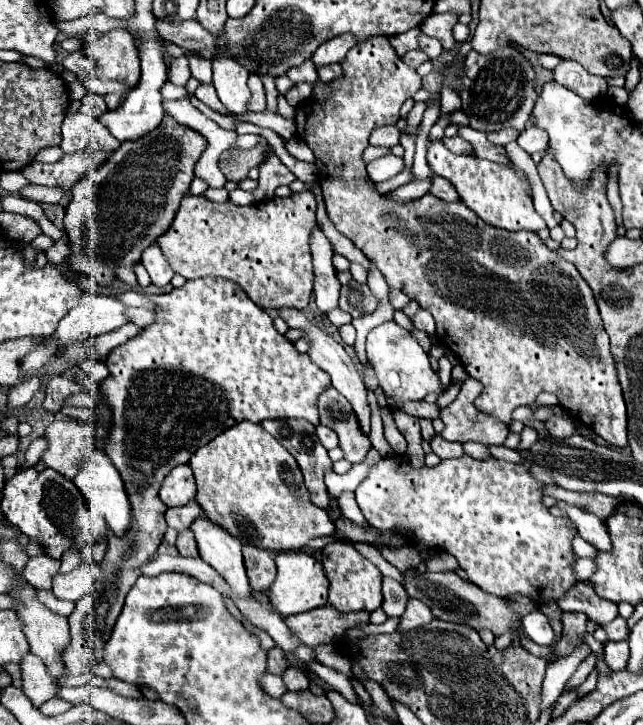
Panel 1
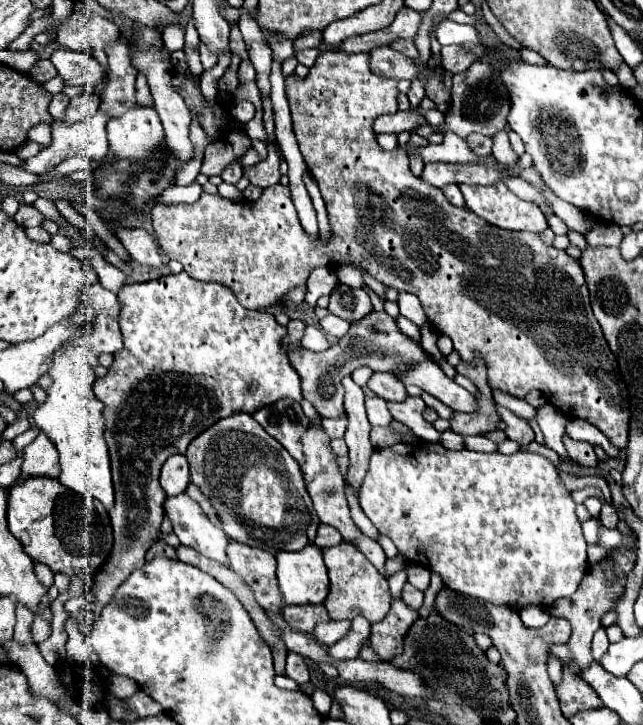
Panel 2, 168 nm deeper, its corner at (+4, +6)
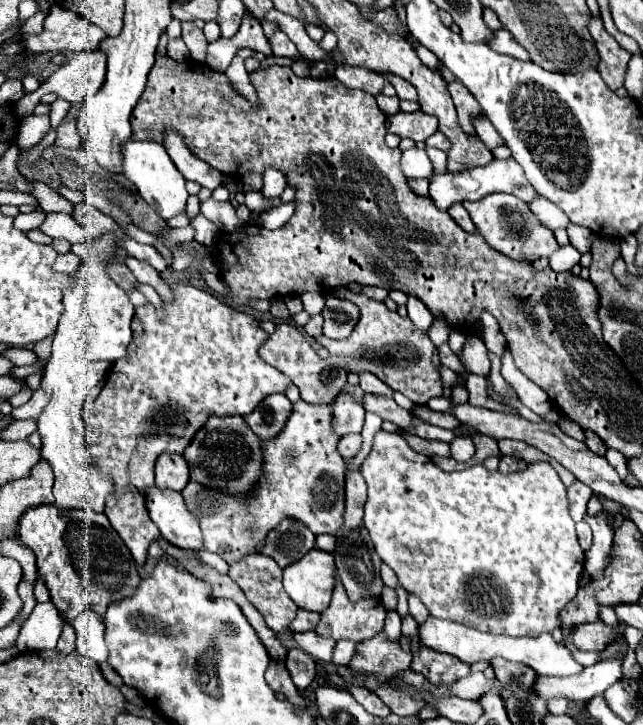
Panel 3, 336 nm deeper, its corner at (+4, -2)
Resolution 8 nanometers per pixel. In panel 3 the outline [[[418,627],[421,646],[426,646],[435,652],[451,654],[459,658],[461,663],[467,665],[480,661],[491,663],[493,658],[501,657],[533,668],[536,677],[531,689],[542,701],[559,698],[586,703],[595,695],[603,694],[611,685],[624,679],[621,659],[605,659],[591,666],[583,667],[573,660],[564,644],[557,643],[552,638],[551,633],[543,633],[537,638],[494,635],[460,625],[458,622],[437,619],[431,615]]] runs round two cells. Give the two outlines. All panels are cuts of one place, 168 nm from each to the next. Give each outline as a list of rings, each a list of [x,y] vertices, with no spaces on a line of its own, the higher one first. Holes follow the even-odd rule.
[[[431,615],[418,627],[421,646],[426,646],[435,652],[451,654],[467,665],[480,661],[491,663],[493,658],[501,657],[533,668],[536,675],[564,677],[580,674],[584,669],[581,664],[573,660],[564,644],[557,643],[552,638],[551,633],[543,633],[537,638],[494,635],[460,625],[458,622],[437,619]]]
[[[610,658],[584,667],[580,674],[564,677],[536,675],[531,689],[542,701],[559,698],[586,703],[622,679],[622,660]]]

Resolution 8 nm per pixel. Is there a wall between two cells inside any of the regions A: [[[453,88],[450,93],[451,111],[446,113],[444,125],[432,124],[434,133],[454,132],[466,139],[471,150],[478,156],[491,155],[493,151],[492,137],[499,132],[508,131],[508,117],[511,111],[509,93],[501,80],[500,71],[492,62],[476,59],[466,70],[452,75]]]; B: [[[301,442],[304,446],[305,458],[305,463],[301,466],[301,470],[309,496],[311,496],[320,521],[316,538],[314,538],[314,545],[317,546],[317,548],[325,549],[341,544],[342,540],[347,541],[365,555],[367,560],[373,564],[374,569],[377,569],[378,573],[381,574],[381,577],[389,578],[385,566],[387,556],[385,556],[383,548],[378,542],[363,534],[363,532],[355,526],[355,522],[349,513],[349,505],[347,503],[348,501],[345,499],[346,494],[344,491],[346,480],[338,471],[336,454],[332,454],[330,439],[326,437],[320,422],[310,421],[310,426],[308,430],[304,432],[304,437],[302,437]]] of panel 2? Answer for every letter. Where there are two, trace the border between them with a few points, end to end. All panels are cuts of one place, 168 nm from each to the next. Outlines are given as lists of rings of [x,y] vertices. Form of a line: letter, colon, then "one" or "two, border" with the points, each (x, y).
A: two, border (492, 136), (472, 132), (466, 139)
B: two, border (320, 523), (332, 525), (343, 539)

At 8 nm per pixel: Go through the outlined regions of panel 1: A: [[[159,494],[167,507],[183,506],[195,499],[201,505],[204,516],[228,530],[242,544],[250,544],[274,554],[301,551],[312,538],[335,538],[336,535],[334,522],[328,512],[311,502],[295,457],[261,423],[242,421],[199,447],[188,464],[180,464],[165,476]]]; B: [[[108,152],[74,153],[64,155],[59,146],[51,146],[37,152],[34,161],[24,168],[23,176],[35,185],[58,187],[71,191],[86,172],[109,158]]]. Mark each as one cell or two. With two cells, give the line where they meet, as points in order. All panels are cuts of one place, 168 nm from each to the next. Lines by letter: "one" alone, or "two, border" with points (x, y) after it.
A: two, border (188, 464), (195, 482), (194, 498)
B: two, border (63, 154), (59, 159), (52, 162), (34, 161)

